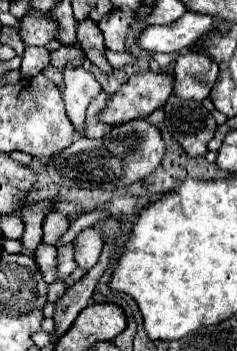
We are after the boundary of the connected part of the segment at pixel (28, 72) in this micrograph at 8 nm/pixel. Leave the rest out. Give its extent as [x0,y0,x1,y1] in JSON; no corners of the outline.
[21,47,49,81]

